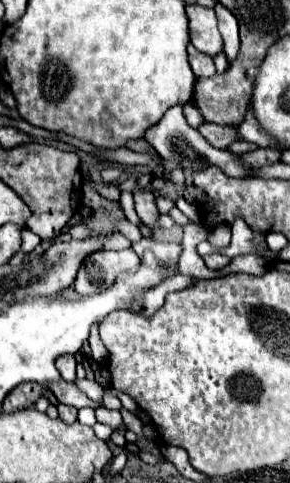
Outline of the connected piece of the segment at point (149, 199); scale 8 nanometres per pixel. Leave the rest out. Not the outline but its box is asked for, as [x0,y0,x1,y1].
[133,189,159,229]

